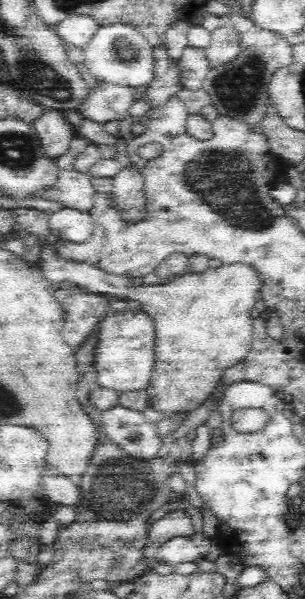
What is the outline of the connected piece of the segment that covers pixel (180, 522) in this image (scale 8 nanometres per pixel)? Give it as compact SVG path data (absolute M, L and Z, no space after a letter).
M175 509L167 516L151 524L149 534L147 535L147 547L145 547L145 556L153 561L157 548L170 539L177 537L189 537L195 535L193 532L193 521L186 510Z

